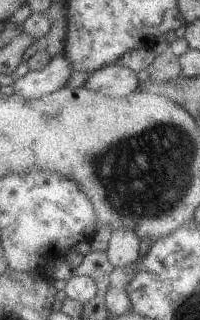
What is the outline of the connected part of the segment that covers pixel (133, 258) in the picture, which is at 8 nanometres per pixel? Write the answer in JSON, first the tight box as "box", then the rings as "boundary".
{"box":[106,228,140,267],"boundary":[[[117,228],[113,230],[106,250],[107,257],[113,267],[133,265],[140,258],[140,239],[133,228]]]}

